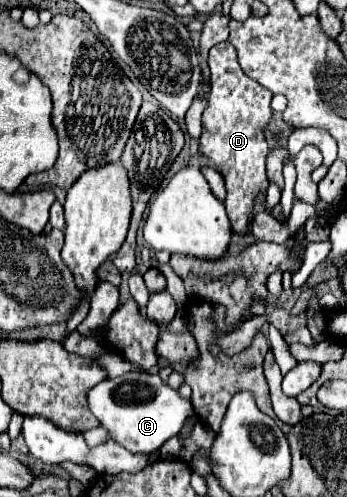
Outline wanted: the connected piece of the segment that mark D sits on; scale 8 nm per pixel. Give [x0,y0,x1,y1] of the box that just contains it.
[200,41,272,235]

